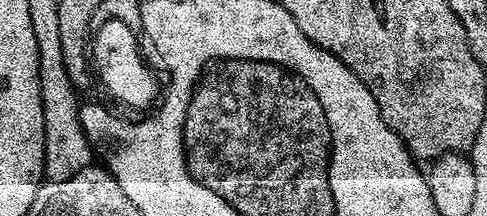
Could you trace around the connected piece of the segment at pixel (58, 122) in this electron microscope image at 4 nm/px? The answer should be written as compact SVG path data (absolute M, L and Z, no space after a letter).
M56 32L38 33L39 84L43 100L43 124L45 125L45 178L51 182L71 180L75 172L83 172L94 161L95 151L90 146L79 120L79 91L71 84L67 68L63 64L63 48Z

